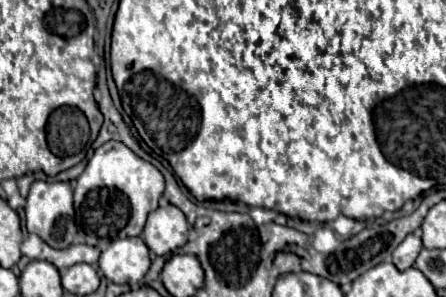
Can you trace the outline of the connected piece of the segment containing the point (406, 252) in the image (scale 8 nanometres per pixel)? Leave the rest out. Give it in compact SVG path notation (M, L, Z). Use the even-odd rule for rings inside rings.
M408 235L396 249L394 249L394 265L398 271L406 271L414 265L418 253L422 251L422 241L418 235Z

